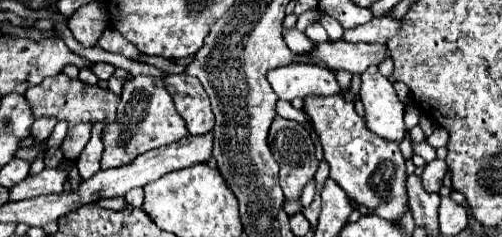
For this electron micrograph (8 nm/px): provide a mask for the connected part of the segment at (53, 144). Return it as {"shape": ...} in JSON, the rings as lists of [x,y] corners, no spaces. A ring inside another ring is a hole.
{"shape":[[[58,121],[47,140],[47,148],[59,148],[67,134],[67,122]]]}

